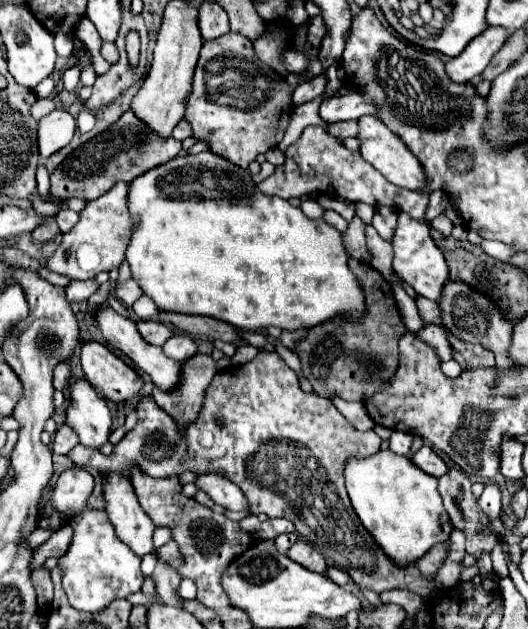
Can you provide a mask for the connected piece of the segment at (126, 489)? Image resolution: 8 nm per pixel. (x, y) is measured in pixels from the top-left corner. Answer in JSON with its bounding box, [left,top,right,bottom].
[102,475,156,557]

